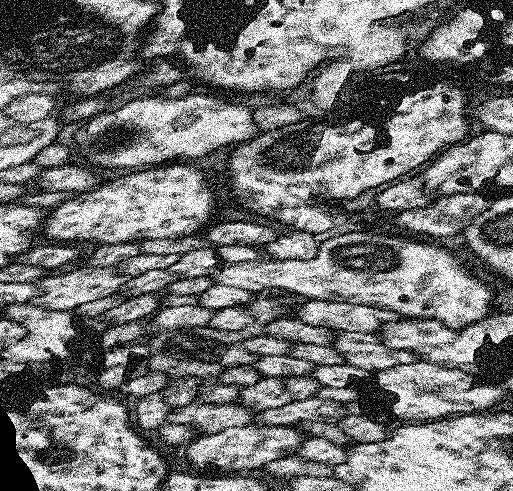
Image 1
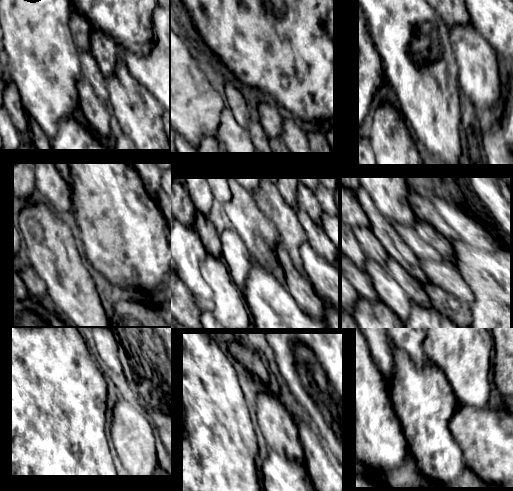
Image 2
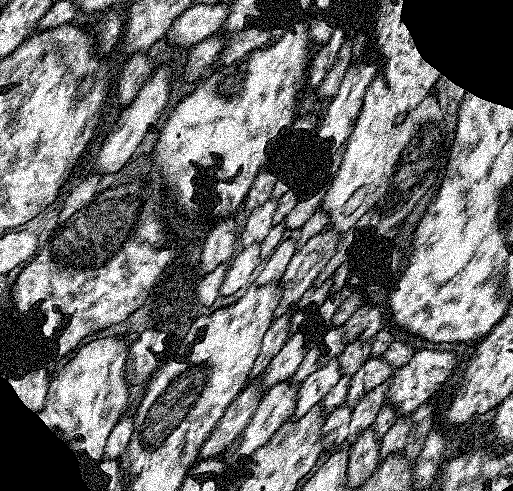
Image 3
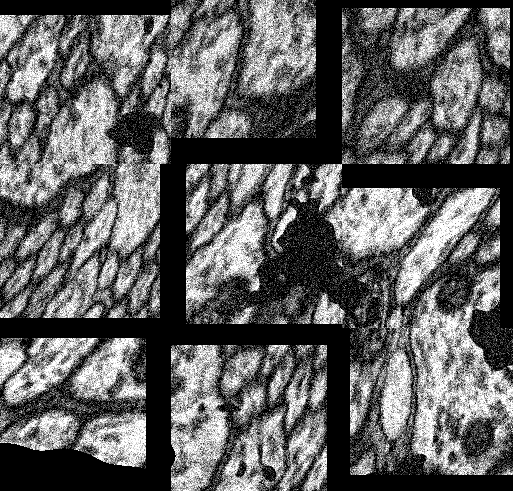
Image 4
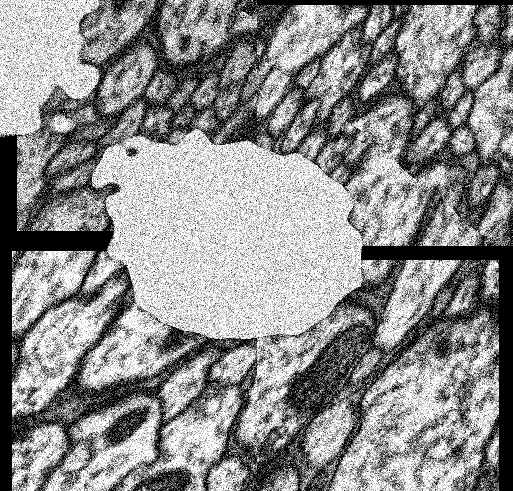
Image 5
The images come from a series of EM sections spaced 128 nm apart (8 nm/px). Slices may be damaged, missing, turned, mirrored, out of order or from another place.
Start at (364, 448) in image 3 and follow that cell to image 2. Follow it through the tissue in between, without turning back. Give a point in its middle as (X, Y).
(444, 275)

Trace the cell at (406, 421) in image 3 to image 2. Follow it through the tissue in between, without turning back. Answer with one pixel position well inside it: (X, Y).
(429, 235)

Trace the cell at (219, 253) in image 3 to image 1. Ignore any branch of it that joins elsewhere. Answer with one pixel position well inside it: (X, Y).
(237, 232)

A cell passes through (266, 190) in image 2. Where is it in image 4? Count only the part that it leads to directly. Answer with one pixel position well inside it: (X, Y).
(43, 292)

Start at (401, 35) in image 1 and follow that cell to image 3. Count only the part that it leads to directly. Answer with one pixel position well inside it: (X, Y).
(12, 250)

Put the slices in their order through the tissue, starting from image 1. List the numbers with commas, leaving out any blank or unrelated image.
1, 5, 2, 4, 3

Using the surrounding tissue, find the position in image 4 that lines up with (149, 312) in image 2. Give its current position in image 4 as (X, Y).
(357, 264)

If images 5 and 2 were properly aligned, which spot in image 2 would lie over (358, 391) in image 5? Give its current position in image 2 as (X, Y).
(110, 370)

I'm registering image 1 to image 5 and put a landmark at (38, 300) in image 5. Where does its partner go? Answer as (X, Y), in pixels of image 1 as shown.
(463, 380)

